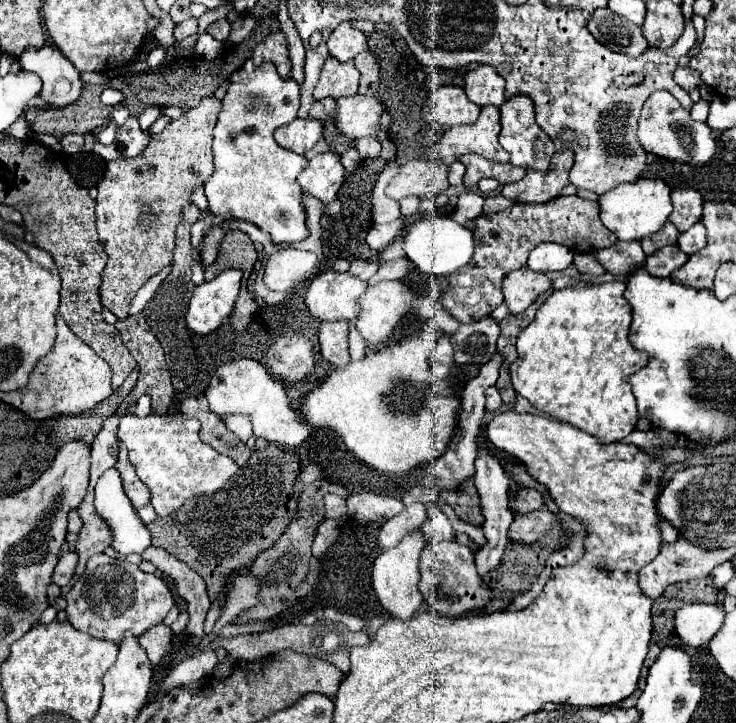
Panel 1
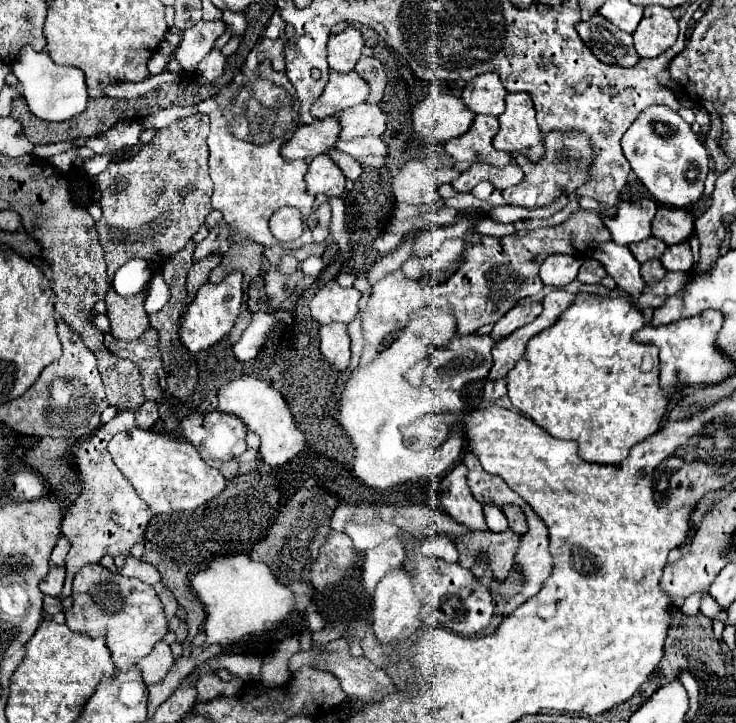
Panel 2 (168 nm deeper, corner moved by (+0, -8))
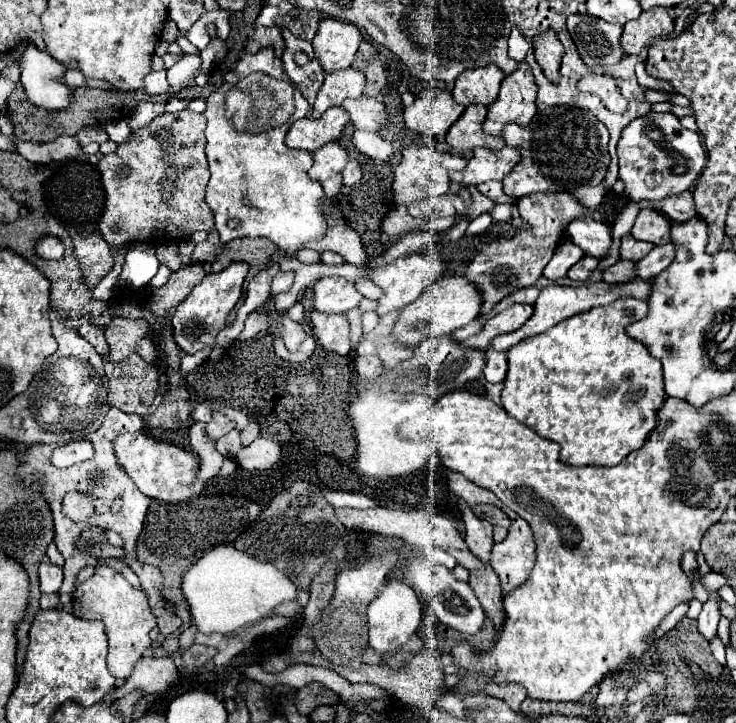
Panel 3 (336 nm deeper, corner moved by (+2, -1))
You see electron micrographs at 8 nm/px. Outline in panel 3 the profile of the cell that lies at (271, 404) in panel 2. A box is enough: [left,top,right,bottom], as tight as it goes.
[236,435,280,469]

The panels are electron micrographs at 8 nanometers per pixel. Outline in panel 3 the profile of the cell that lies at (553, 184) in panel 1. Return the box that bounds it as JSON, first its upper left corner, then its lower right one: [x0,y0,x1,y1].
[502,105,610,199]

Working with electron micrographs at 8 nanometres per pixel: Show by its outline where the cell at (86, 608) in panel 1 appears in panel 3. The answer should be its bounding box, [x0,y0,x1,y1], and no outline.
[72,565,156,681]

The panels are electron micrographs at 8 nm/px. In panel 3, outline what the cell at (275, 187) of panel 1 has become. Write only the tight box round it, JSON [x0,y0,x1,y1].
[206,47,326,255]

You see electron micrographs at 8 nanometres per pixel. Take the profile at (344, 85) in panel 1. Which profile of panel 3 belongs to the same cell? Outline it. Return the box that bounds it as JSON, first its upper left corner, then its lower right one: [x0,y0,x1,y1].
[312,69,364,117]

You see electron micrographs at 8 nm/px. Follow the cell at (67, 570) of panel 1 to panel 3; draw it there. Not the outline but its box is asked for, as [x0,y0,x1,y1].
[40,563,62,593]

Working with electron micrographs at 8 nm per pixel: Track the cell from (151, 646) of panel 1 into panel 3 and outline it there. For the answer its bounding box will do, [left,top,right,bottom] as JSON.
[106,657,176,699]

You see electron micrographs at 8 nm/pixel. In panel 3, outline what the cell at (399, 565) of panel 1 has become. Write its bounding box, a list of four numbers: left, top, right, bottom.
[368,581,422,653]

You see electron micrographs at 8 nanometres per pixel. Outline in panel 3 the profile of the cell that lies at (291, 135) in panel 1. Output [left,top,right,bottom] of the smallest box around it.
[286,107,350,151]

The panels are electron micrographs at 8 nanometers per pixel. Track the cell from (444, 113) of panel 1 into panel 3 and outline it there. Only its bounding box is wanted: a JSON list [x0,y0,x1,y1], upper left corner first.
[404,87,464,137]

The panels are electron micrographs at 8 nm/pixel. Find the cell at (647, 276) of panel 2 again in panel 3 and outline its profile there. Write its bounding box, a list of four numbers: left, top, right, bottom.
[602,261,636,283]

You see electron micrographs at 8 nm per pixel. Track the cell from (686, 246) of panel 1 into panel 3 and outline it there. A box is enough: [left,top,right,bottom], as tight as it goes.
[636,243,674,281]

